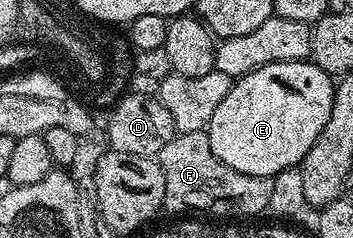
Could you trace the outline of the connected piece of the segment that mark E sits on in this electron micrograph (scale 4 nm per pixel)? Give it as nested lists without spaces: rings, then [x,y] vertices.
[[[310,59],[261,65],[256,71],[237,78],[231,84],[228,95],[224,95],[220,107],[216,107],[208,126],[216,159],[241,173],[272,178],[277,178],[278,173],[293,165],[301,166],[306,161],[312,143],[316,143],[320,131],[324,131],[328,115],[332,115],[336,92],[333,83],[332,77]]]

